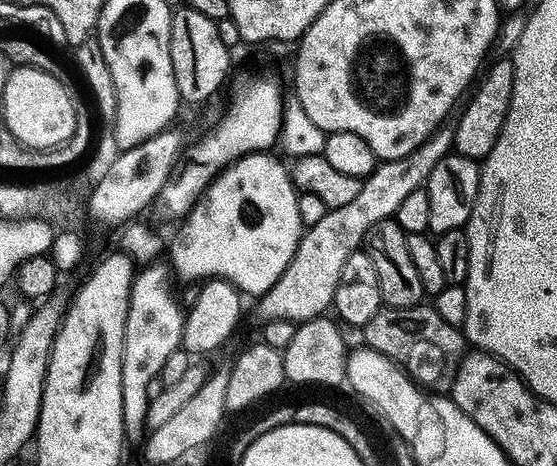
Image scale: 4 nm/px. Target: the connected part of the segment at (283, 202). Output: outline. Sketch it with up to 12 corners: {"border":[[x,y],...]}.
{"border":[[269,152],[206,188],[172,237],[186,281],[261,299],[303,239]]}

